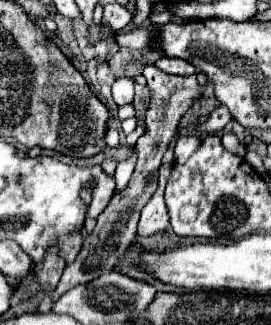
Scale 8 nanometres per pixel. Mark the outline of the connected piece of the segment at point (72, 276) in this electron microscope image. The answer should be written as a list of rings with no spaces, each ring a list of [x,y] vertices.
[[[149,65],[149,67],[143,69],[143,77],[147,79],[147,85],[151,89],[151,103],[149,103],[149,109],[145,113],[145,129],[147,129],[147,133],[135,145],[135,149],[137,149],[137,165],[135,165],[133,177],[131,177],[127,189],[123,193],[115,195],[109,201],[107,209],[97,217],[97,225],[95,225],[93,233],[89,233],[83,239],[83,245],[81,245],[81,251],[79,251],[77,259],[65,267],[59,285],[57,285],[55,293],[51,295],[51,301],[57,301],[57,297],[67,293],[75,285],[87,285],[89,281],[97,279],[101,273],[111,271],[117,265],[117,261],[127,253],[127,249],[131,247],[133,239],[137,237],[139,213],[141,213],[141,209],[147,205],[147,201],[151,199],[151,195],[157,189],[157,175],[159,175],[161,159],[163,159],[163,153],[167,151],[173,135],[177,133],[179,119],[183,117],[183,113],[189,107],[193,107],[195,101],[199,101],[203,97],[203,89],[197,83],[195,75],[189,75],[189,77],[167,75],[167,73],[161,73],[161,69],[157,69],[155,65]]]

